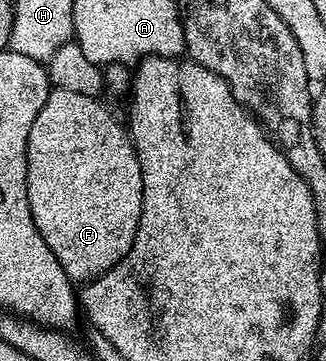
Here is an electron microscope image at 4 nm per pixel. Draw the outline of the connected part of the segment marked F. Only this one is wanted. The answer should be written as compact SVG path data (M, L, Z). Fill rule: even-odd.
M52 89L29 130L26 192L34 226L73 282L94 281L120 262L132 246L143 203L140 161L124 125L122 128L94 95Z

